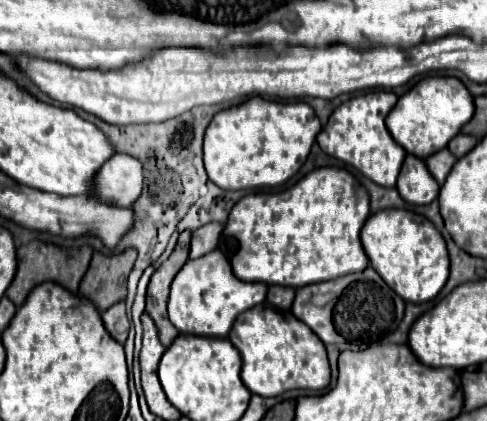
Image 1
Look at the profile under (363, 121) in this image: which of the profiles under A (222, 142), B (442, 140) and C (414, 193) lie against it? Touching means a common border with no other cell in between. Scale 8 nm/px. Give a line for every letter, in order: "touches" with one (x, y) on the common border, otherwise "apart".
A: touches (319, 132)
B: touches (389, 130)
C: touches (399, 170)

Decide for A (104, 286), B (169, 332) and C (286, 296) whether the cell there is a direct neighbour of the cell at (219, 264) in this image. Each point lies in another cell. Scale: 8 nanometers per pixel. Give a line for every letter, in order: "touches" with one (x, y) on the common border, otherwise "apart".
A: apart
B: touches (168, 299)
C: touches (267, 292)

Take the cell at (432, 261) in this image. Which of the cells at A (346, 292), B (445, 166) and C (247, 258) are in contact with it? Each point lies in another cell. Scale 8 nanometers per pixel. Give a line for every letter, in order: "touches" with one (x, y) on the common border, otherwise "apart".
A: touches (387, 283)
B: apart
C: touches (361, 242)

